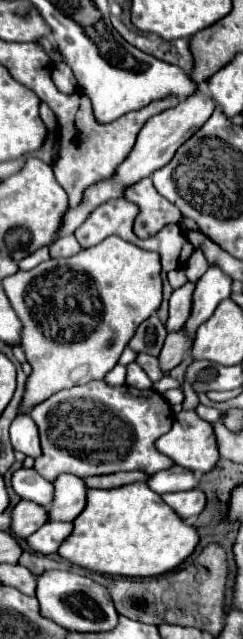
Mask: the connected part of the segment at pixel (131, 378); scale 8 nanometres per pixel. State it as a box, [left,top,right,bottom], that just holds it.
[126,362,152,390]

